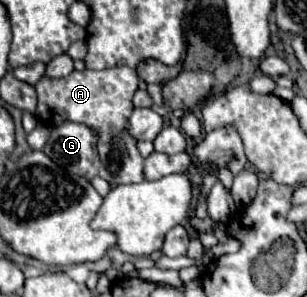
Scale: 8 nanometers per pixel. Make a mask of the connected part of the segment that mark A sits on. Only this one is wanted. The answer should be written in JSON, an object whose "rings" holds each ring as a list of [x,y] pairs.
{"rings":[[[115,66],[115,68],[107,68],[107,70],[101,70],[101,72],[95,72],[95,70],[83,70],[83,72],[71,72],[69,76],[65,78],[59,78],[59,80],[53,80],[53,78],[47,78],[43,76],[37,84],[35,84],[35,90],[37,90],[37,96],[39,96],[39,104],[37,104],[37,118],[45,124],[51,122],[63,122],[65,118],[67,120],[75,120],[75,122],[83,122],[83,116],[91,116],[89,120],[89,126],[95,128],[95,132],[99,132],[99,158],[101,158],[101,166],[99,166],[99,176],[103,180],[109,182],[111,188],[115,186],[121,186],[121,184],[133,184],[133,182],[143,182],[145,176],[143,176],[143,158],[139,156],[139,150],[135,146],[135,140],[129,136],[127,132],[127,116],[131,114],[133,110],[133,104],[131,104],[131,96],[135,94],[137,90],[137,72],[133,68],[127,68],[127,66]]]}

